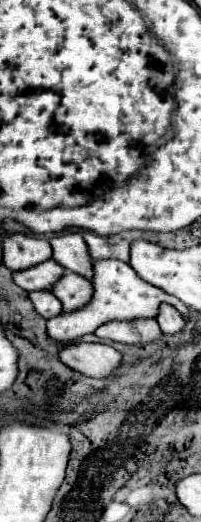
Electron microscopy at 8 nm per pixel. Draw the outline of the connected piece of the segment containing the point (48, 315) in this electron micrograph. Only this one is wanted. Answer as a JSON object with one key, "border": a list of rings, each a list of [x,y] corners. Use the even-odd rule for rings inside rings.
{"border":[[[32,291],[30,299],[32,299],[36,311],[40,315],[44,315],[44,319],[52,319],[62,313],[62,303],[52,295],[52,291]]]}

